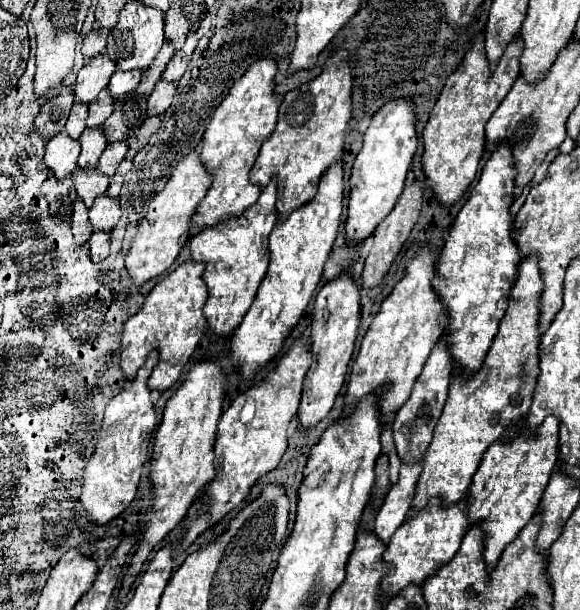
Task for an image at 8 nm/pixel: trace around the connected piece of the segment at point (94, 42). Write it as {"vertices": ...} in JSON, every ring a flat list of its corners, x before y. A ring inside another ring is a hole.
{"vertices":[[95,27,83,41,83,57,85,59,91,59,91,57,97,57,97,55,103,55,105,53,105,45,107,45,107,29,99,29]]}

